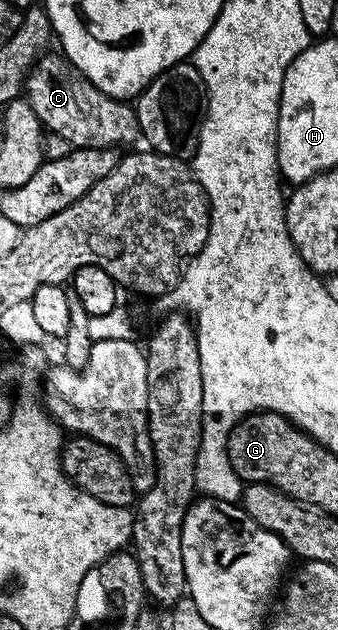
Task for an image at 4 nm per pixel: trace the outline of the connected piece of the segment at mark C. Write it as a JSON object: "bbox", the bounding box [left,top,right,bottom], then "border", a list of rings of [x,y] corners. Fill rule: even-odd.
{"bbox":[24,52,139,148],"border":[[[47,52],[26,77],[24,97],[51,134],[64,136],[74,148],[122,148],[125,142],[139,137],[138,115],[129,101],[113,98],[82,77],[61,52]]]}

